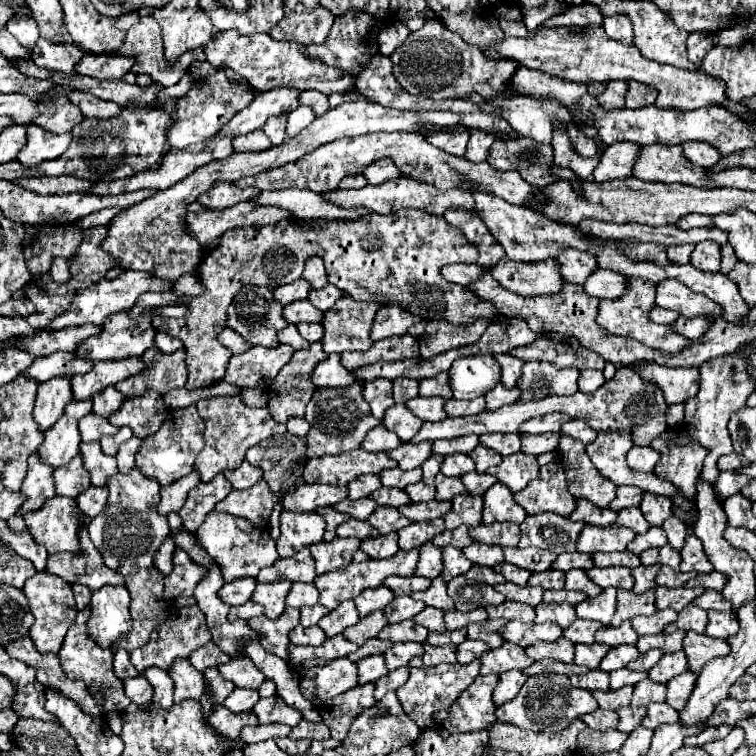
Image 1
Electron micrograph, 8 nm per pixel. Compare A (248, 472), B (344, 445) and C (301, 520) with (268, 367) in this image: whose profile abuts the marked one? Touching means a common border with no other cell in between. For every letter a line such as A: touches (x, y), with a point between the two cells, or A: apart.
A: apart
B: apart
C: apart

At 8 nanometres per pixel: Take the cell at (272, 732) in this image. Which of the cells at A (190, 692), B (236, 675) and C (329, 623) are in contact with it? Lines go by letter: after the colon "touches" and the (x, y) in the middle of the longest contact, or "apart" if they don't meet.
A: apart
B: apart
C: apart

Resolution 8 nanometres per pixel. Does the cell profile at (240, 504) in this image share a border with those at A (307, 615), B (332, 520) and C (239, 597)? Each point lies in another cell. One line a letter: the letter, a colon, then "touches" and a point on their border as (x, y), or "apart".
A: apart
B: apart
C: apart

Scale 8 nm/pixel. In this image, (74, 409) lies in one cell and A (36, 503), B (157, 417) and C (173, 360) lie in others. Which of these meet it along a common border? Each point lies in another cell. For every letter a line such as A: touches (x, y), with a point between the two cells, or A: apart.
A: touches (43, 462)
B: apart
C: apart

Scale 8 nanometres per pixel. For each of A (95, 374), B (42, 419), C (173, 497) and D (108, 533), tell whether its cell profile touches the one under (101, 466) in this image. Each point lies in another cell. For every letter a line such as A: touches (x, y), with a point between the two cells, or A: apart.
A: apart
B: apart
C: apart
D: touches (108, 478)

